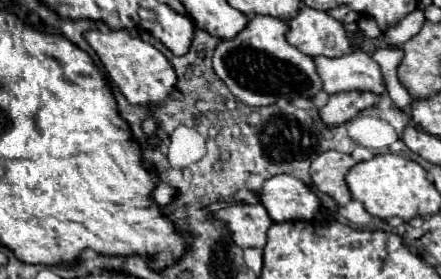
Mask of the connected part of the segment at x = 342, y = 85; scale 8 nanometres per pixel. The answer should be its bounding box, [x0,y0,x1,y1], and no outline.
[313,48,385,94]

